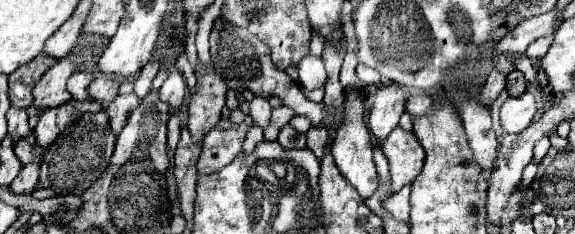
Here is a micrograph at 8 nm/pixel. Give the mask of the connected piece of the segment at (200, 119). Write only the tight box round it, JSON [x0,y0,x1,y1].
[187,63,227,141]

